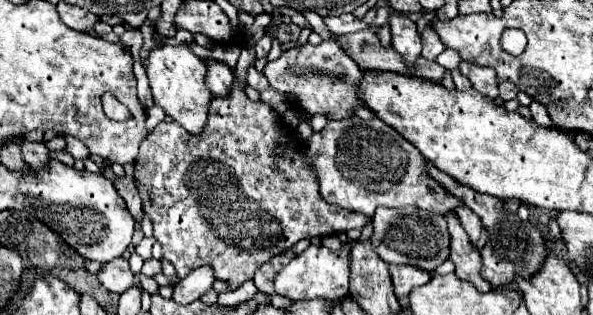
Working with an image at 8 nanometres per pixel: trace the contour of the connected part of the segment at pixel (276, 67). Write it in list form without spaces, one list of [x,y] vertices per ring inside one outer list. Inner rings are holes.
[[[323,40],[319,46],[305,44],[301,48],[291,48],[269,62],[263,74],[275,90],[289,96],[295,106],[309,114],[327,114],[331,120],[341,120],[351,118],[353,108],[361,104],[355,96],[355,86],[361,82],[363,72],[333,40]]]

